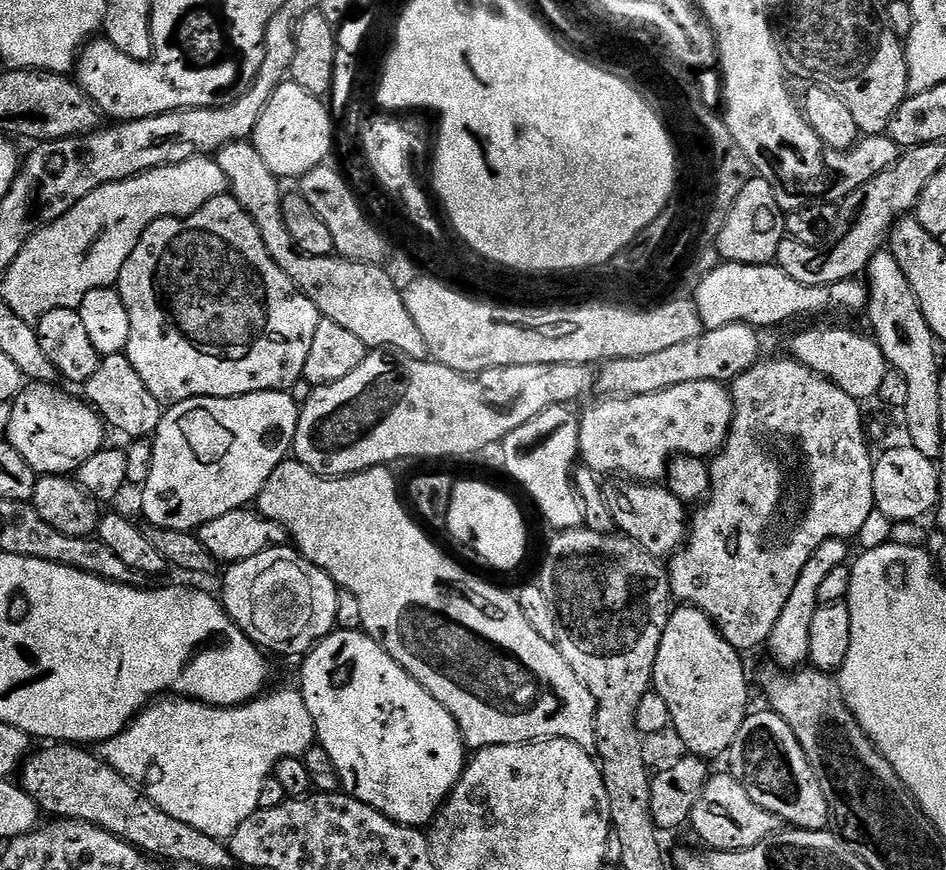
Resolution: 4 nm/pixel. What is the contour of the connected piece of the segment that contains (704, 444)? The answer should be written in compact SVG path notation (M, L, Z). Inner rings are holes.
M721 381L714 382L686 382L682 386L670 386L658 394L642 394L641 396L617 396L615 398L600 398L597 404L592 404L585 410L584 416L579 417L580 422L580 455L583 467L599 474L604 478L612 478L617 472L617 477L627 478L632 482L660 482L665 479L670 461L677 456L695 456L697 458L711 458L724 447L728 431L732 425L732 394Z

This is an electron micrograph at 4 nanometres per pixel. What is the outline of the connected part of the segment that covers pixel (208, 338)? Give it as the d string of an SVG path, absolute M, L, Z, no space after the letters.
M231 194L215 196L206 202L206 206L202 206L189 216L163 216L161 220L152 223L142 234L138 246L134 246L130 258L126 258L120 271L118 291L122 302L126 302L126 314L130 314L130 338L126 349L130 366L138 370L143 384L150 389L150 394L154 394L154 398L158 398L158 402L165 406L186 402L199 396L230 398L255 392L291 389L292 384L303 377L306 358L314 339L314 329L322 318L314 302L310 302L310 298L306 298L306 294L301 292L295 282L280 269L278 262L270 258L266 242L262 242L262 234L258 232L258 226Z

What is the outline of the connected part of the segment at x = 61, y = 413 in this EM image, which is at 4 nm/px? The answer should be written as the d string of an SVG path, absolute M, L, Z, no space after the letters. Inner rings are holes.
M25 383L11 405L10 426L6 437L8 444L14 446L14 450L18 450L18 454L22 454L22 458L26 458L28 465L40 476L67 477L74 474L80 469L82 462L94 458L94 454L98 454L100 449L105 447L106 425L95 408L83 399L75 400L70 393L63 392L56 384Z

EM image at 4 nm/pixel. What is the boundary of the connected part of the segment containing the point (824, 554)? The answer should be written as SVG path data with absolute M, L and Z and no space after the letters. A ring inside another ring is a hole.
M827 540L814 550L810 562L802 566L802 574L798 574L798 582L794 582L794 591L790 593L790 599L786 601L786 607L782 609L782 614L778 622L774 622L774 630L770 634L766 648L772 651L772 656L784 667L784 670L796 670L808 660L810 650L810 621L814 618L816 609L820 607L818 602L818 586L834 570L834 566L848 564L849 541Z

